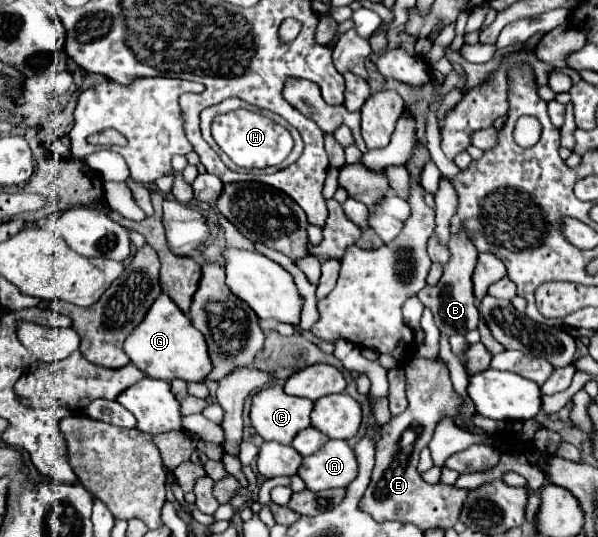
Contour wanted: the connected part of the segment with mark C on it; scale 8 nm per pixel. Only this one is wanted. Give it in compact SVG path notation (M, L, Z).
M272 385L272 387L262 389L262 391L258 391L254 395L250 419L252 419L252 427L256 429L256 433L264 441L278 441L282 445L290 445L298 431L310 427L310 413L312 413L312 409L314 409L314 403L310 399L286 395L282 385Z

